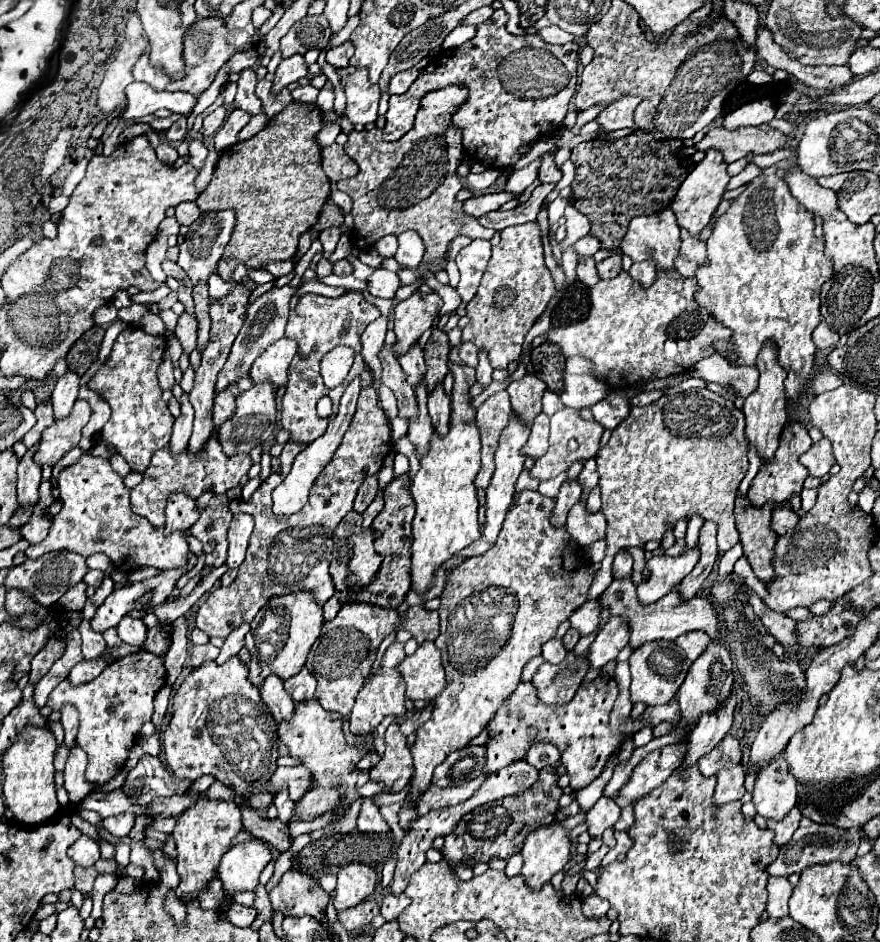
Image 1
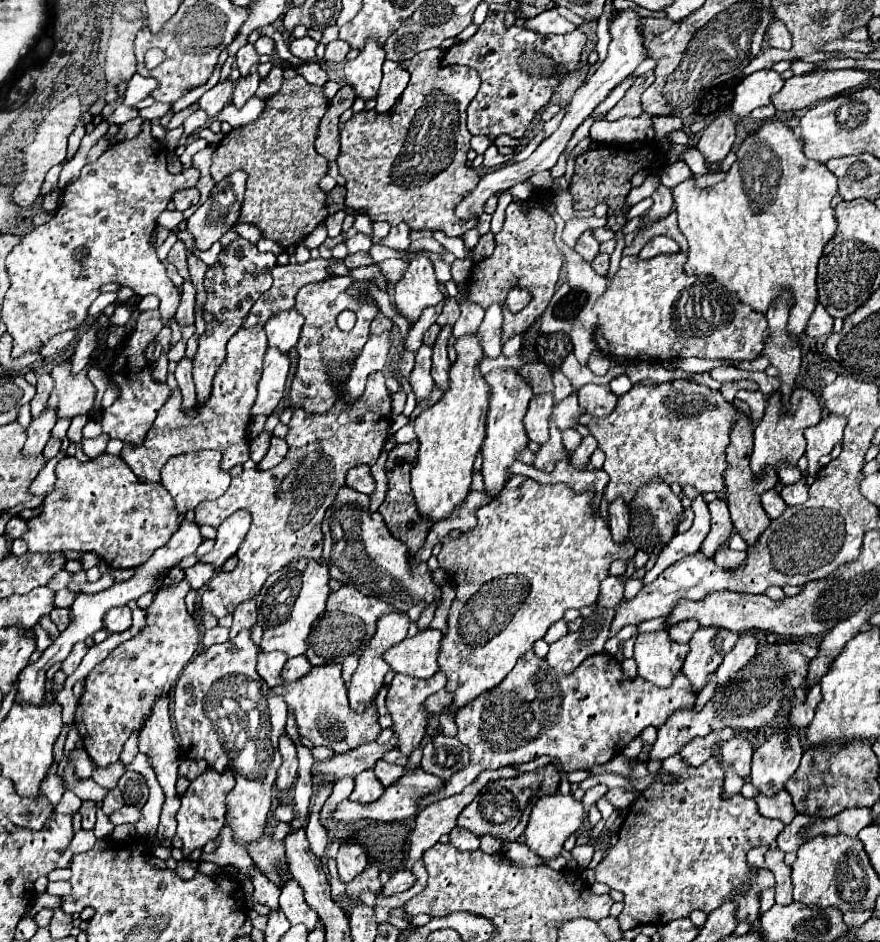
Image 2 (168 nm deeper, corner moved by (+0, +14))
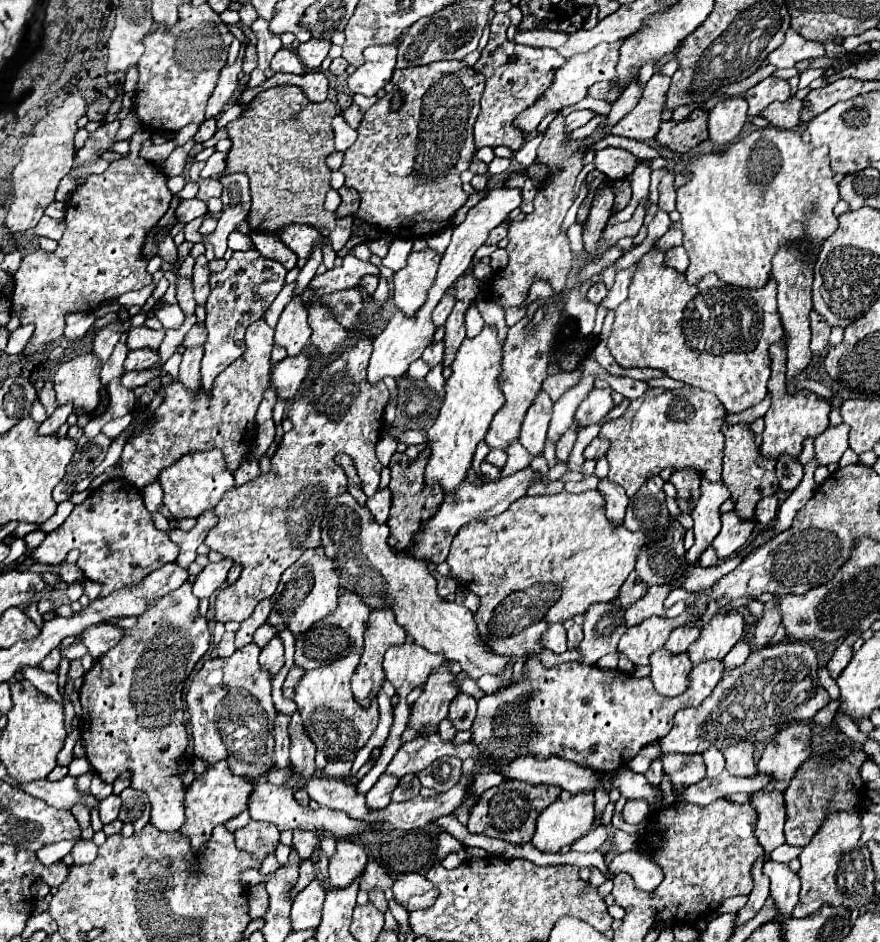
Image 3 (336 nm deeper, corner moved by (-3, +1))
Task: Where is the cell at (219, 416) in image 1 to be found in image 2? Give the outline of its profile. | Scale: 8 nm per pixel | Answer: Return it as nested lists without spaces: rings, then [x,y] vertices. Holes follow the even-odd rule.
[[[265,324],[253,328],[241,328],[227,344],[227,356],[213,378],[211,396],[203,406],[193,406],[191,410],[185,412],[181,406],[179,388],[173,390],[163,408],[159,410],[157,420],[147,432],[143,444],[141,446],[125,444],[121,450],[125,464],[135,472],[135,476],[143,482],[159,482],[159,472],[171,456],[203,448],[215,448],[223,454],[221,460],[223,470],[231,470],[233,466],[249,460],[247,426],[251,422],[251,406],[255,402],[265,350],[267,350]]]

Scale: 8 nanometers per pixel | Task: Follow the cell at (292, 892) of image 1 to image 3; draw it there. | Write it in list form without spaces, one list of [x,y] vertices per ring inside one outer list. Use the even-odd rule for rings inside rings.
[[[250,821],[246,827],[234,833],[236,847],[252,855],[254,861],[262,861],[268,855],[276,853],[276,845],[280,843],[280,831],[264,821]]]

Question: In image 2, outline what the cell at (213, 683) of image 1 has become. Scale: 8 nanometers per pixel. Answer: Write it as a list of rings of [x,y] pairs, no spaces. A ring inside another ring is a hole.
[[[241,630],[239,636],[231,638],[225,644],[215,644],[203,652],[199,652],[181,672],[175,686],[175,706],[173,716],[177,724],[177,732],[181,738],[183,756],[187,758],[203,758],[207,764],[215,764],[217,770],[229,768],[235,774],[235,788],[227,796],[227,822],[233,828],[235,842],[247,846],[253,840],[259,840],[263,834],[265,818],[271,806],[271,792],[277,778],[277,768],[281,766],[279,754],[279,736],[285,730],[287,720],[287,704],[281,696],[269,696],[269,686],[259,678],[257,666],[259,646],[253,644],[251,632]]]

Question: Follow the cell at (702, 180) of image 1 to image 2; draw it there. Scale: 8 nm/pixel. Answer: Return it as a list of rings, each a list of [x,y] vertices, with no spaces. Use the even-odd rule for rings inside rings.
[[[721,114],[703,130],[697,148],[703,152],[709,166],[717,166],[717,162],[721,162],[729,154],[733,142],[735,142],[735,124],[729,116]]]

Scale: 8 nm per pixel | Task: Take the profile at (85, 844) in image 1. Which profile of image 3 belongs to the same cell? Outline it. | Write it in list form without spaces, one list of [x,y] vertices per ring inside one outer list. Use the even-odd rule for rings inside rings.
[[[80,839],[74,849],[72,849],[72,857],[74,857],[74,865],[84,865],[84,863],[92,863],[96,859],[96,843],[94,841],[84,841]]]

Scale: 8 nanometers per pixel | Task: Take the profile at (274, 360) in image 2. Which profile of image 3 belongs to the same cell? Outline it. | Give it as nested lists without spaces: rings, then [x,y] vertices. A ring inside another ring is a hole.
[[[304,353],[294,355],[294,357],[286,357],[278,363],[274,363],[270,387],[276,391],[278,401],[290,401],[294,397],[302,379],[308,373],[308,367],[310,367],[310,361]]]

